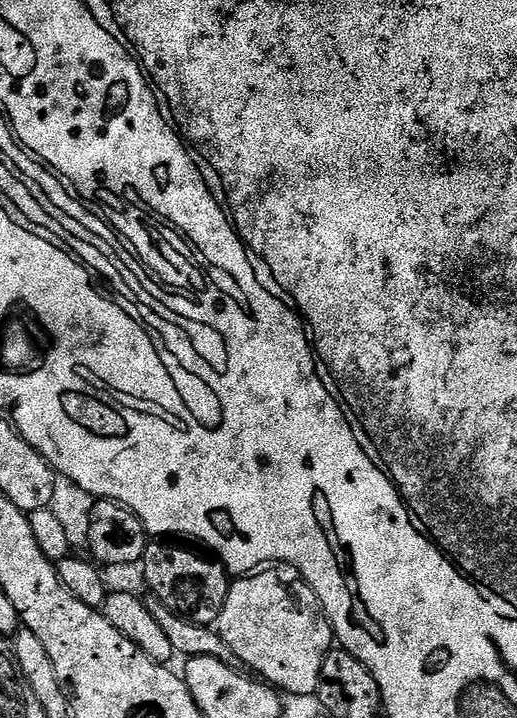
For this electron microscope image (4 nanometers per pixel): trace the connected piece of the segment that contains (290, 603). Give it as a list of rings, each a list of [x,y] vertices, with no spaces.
[[[257,570],[229,583],[226,602],[222,606],[222,614],[218,621],[218,631],[226,646],[230,646],[234,654],[238,654],[241,665],[245,669],[253,668],[257,672],[253,673],[261,681],[267,682],[284,694],[315,697],[320,688],[323,663],[334,648],[332,623],[325,616],[316,591],[310,585],[299,578],[294,578],[291,571],[268,571]]]

